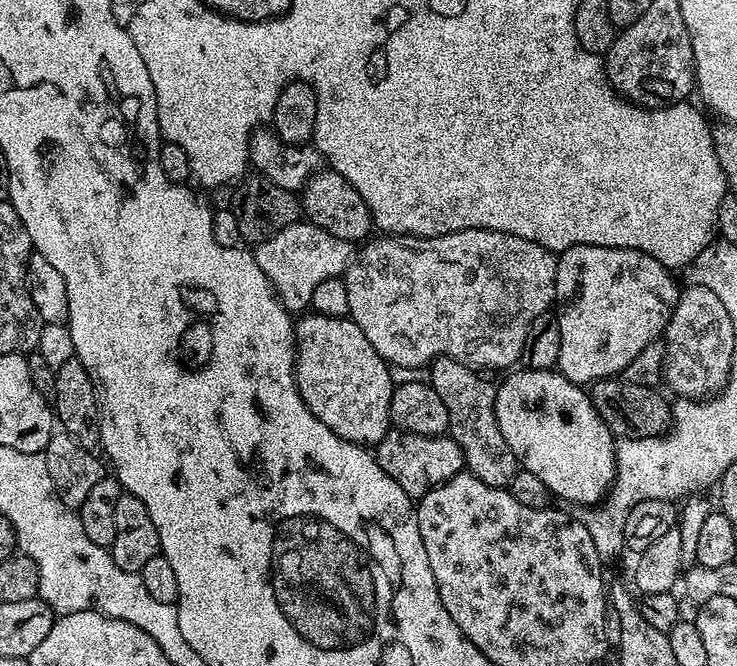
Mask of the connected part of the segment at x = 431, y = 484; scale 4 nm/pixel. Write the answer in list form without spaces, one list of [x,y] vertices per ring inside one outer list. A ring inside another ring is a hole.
[[[389,430],[381,438],[380,443],[375,445],[374,455],[378,466],[382,466],[382,470],[386,470],[386,474],[390,474],[390,478],[394,478],[394,482],[398,482],[398,486],[402,486],[402,490],[406,490],[406,494],[413,498],[424,496],[431,488],[436,488],[438,485],[446,483],[450,478],[457,476],[458,473],[465,471],[462,450],[458,446],[458,442],[454,442],[451,435],[448,434],[423,436],[403,430]]]

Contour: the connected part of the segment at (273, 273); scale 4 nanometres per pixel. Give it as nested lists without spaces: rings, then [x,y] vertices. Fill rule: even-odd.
[[[307,222],[286,226],[282,230],[271,233],[267,238],[261,239],[257,244],[260,245],[254,248],[254,255],[258,266],[262,274],[266,274],[266,278],[272,283],[272,291],[279,296],[280,303],[292,314],[303,313],[311,305],[314,290],[321,282],[326,282],[326,278],[343,277],[348,271],[348,265],[354,259],[354,248],[349,241],[334,238],[334,234],[326,234],[326,230]]]

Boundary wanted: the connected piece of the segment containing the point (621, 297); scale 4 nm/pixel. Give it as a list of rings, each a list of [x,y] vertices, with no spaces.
[[[579,244],[559,253],[554,301],[562,334],[558,371],[581,386],[619,377],[650,342],[663,337],[678,295],[672,276],[650,254],[629,248]]]

